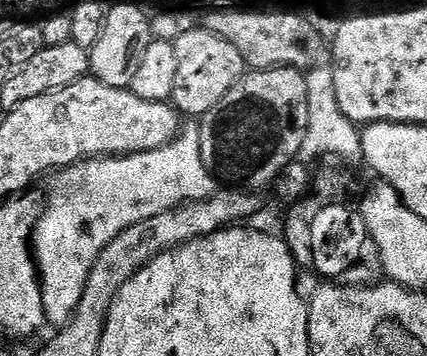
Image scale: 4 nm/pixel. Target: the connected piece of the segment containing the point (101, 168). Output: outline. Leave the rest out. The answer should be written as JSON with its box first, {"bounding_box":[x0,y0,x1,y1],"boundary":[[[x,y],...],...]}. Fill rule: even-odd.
{"bounding_box":[32,123,216,326],"boundary":[[[197,123],[181,129],[172,142],[147,152],[133,152],[131,156],[100,156],[92,160],[83,160],[67,168],[60,168],[49,177],[50,200],[45,201],[42,217],[34,227],[32,251],[38,265],[38,278],[42,281],[42,298],[46,311],[46,323],[53,326],[65,326],[74,317],[76,306],[84,294],[88,274],[100,258],[100,250],[116,238],[128,226],[144,222],[155,214],[164,214],[176,206],[190,200],[209,200],[216,191],[216,181],[204,166],[200,158],[200,134]]]}

